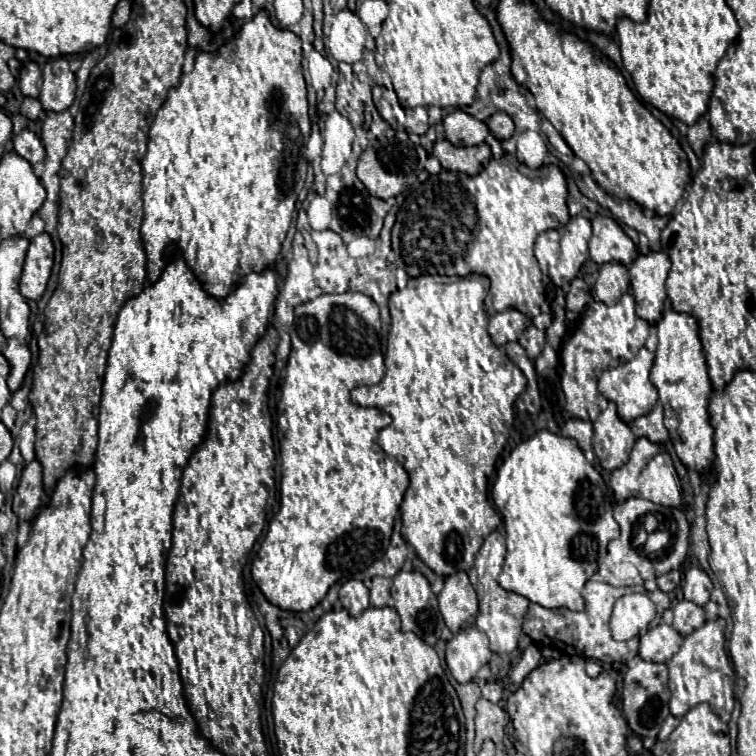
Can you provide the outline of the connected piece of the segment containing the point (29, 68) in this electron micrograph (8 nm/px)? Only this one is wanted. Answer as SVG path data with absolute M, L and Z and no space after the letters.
M26 62L20 70L20 90L24 96L38 98L42 86L42 72L36 62Z

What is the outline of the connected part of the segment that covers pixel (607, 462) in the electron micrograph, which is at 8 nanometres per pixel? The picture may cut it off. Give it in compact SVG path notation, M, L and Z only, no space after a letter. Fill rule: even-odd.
M610 402L608 408L594 422L594 454L604 470L616 470L624 466L630 458L630 450L636 436L616 414L616 404Z

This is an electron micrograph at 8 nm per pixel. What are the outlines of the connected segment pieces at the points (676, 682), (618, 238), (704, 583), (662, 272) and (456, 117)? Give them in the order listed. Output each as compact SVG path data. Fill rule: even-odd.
M722 618L706 622L702 628L694 630L684 638L682 648L666 662L670 672L670 712L676 718L682 718L688 710L692 710L700 702L708 702L712 712L728 722L734 708L734 668L730 666L726 654L726 638L724 638L726 622Z
M604 216L598 222L592 222L592 230L590 256L594 262L620 262L628 266L638 256L634 242L612 218Z
M690 568L684 578L684 598L696 602L698 606L706 606L710 600L712 582L702 568Z
M650 252L646 256L640 254L628 268L632 294L636 298L636 316L644 318L650 326L654 326L664 314L664 282L670 266L666 252Z
M454 110L450 112L444 120L444 136L448 142L452 142L454 146L476 146L482 144L484 138L490 134L488 126L480 120L476 120L474 116L462 112L462 110Z

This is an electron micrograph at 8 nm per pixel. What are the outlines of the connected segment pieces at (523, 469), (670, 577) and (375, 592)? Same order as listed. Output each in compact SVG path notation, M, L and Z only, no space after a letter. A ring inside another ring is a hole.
M548 430L537 432L530 440L516 446L497 469L490 497L504 518L508 548L498 584L544 608L564 606L570 610L584 610L582 588L591 574L589 564L598 558L600 550L606 550L610 540L620 536L620 528L612 516L614 494L608 490L604 478L588 464L578 442Z
M672 570L672 572L664 574L664 576L658 576L656 578L656 584L658 584L658 588L662 592L672 592L676 586L680 586L680 572Z
M372 578L370 586L370 606L380 608L390 604L390 580L388 578Z

